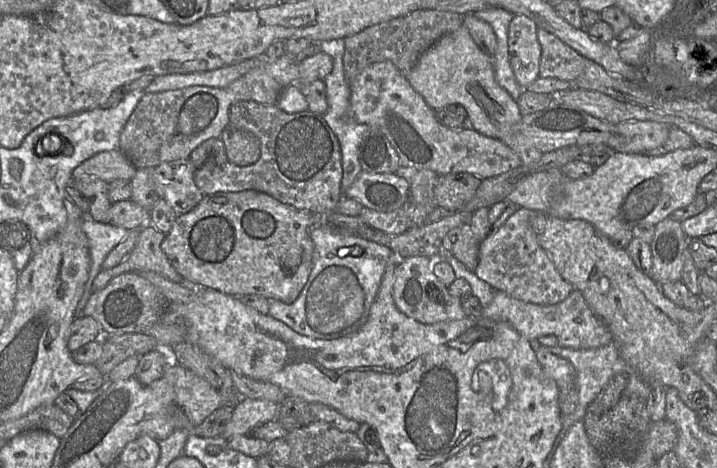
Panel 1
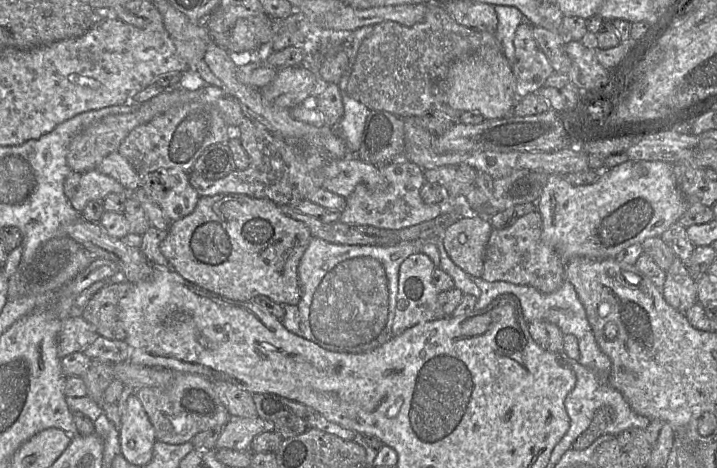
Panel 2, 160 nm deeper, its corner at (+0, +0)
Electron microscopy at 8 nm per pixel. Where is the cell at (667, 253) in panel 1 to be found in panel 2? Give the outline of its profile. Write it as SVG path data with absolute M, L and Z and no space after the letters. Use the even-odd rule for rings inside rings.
M675 256L665 273L666 279L662 288L664 299L671 307L685 315L686 311L698 302L696 276L678 256Z

